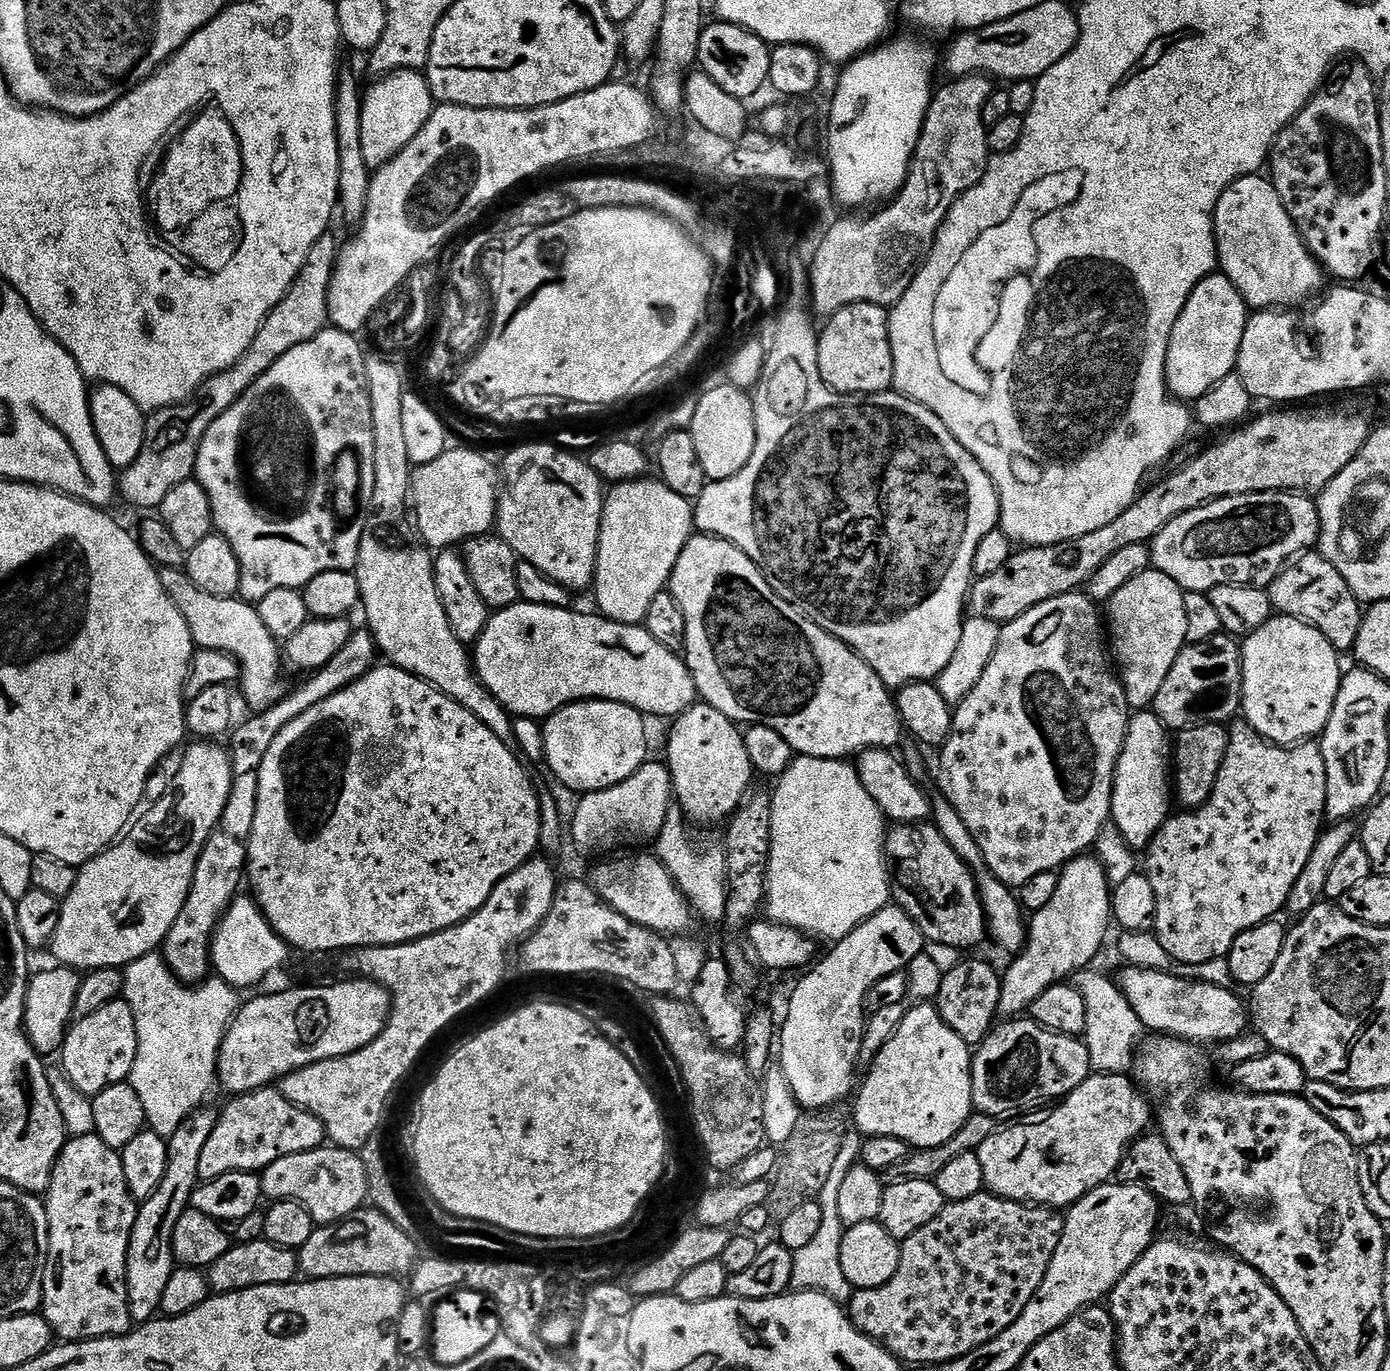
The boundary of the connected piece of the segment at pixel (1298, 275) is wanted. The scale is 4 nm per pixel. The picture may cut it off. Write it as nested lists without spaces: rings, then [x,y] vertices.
[[[1267,175],[1238,178],[1218,198],[1216,254],[1223,275],[1231,278],[1249,309],[1292,310],[1325,291],[1326,273],[1300,237]]]

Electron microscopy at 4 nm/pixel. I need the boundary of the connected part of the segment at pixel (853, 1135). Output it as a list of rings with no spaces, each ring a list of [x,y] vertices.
[[[845,1127],[840,1152],[824,1187],[817,1196],[819,1206],[822,1208],[822,1221],[819,1222],[817,1237],[805,1249],[793,1253],[795,1260],[791,1274],[791,1289],[793,1291],[824,1292],[841,1306],[846,1306],[852,1300],[854,1289],[842,1271],[841,1244],[846,1229],[839,1217],[839,1188],[842,1187],[846,1175],[859,1163],[863,1153],[863,1141],[864,1136],[859,1128]]]

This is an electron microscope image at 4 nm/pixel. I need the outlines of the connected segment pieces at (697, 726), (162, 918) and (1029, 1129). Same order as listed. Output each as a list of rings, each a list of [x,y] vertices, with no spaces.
[[[703,702],[693,704],[671,724],[666,767],[672,775],[675,803],[693,825],[727,821],[754,784],[754,769],[750,754],[746,754],[744,732],[735,720]]]
[[[192,742],[192,745],[190,744],[183,749],[183,752],[185,751],[184,757],[181,758],[180,769],[177,770],[176,777],[172,780],[172,789],[145,816],[143,814],[137,815],[131,827],[121,835],[112,847],[95,856],[94,859],[86,861],[85,864],[79,865],[73,888],[60,905],[58,930],[54,930],[54,938],[50,945],[50,953],[52,952],[53,958],[56,959],[53,961],[57,965],[83,970],[85,973],[90,973],[95,968],[123,969],[125,966],[133,964],[138,958],[157,951],[163,945],[170,926],[174,926],[174,918],[178,918],[178,914],[182,911],[182,906],[188,897],[196,863],[202,854],[202,846],[206,846],[214,826],[218,826],[218,818],[222,818],[222,810],[226,810],[226,798],[230,798],[230,786],[232,785],[232,760],[228,757],[227,747],[216,742]]]
[[[1089,1074],[1045,1120],[995,1131],[978,1151],[985,1189],[1020,1204],[1067,1210],[1099,1184],[1109,1183],[1120,1169],[1128,1145],[1145,1135],[1148,1123],[1154,1120],[1149,1097],[1128,1078],[1124,1074]]]

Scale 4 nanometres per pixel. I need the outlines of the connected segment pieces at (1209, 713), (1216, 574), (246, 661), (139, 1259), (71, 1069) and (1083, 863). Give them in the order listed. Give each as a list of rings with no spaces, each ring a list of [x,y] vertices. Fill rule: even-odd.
[[[1221,634],[1206,642],[1188,644],[1178,654],[1154,705],[1156,717],[1169,730],[1195,728],[1197,724],[1222,724],[1237,719],[1242,705],[1241,645],[1233,637]]]
[[[1251,492],[1227,496],[1198,506],[1186,514],[1178,514],[1150,542],[1151,567],[1178,582],[1185,592],[1206,592],[1214,586],[1249,584],[1267,589],[1278,578],[1285,564],[1301,552],[1315,549],[1320,543],[1320,510],[1315,499],[1295,492]]]
[[[178,568],[163,569],[160,581],[174,606],[178,606],[182,618],[186,618],[186,626],[190,626],[190,634],[197,649],[226,652],[240,665],[238,685],[253,713],[266,711],[284,697],[285,689],[276,685],[282,669],[281,645],[266,630],[259,611],[251,603],[240,598],[214,598],[214,594],[198,590],[198,586],[190,582],[187,572]]]
[[[205,1106],[195,1112],[172,1136],[167,1137],[168,1165],[166,1174],[158,1186],[158,1190],[149,1200],[139,1205],[134,1222],[134,1230],[128,1247],[128,1305],[133,1321],[137,1325],[147,1324],[160,1312],[162,1294],[166,1290],[166,1282],[170,1282],[170,1274],[174,1267],[172,1258],[172,1239],[174,1226],[178,1226],[178,1218],[187,1212],[192,1203],[192,1191],[201,1183],[198,1174],[198,1158],[202,1158],[202,1149],[206,1146],[206,1138],[216,1125],[217,1113]]]
[[[123,998],[94,1010],[86,1018],[75,1021],[69,1027],[62,1049],[62,1067],[72,1085],[83,1096],[94,1097],[106,1086],[123,1084],[132,1075],[134,1058],[138,1054],[138,1030],[134,1022],[134,1010]]]
[[[1085,854],[1064,865],[1058,872],[1058,891],[1042,910],[1031,913],[1028,942],[1000,981],[1000,1011],[1004,1018],[1016,1018],[1031,1009],[1034,998],[1050,986],[1087,969],[1108,936],[1112,918],[1112,888],[1104,867],[1095,855]]]

